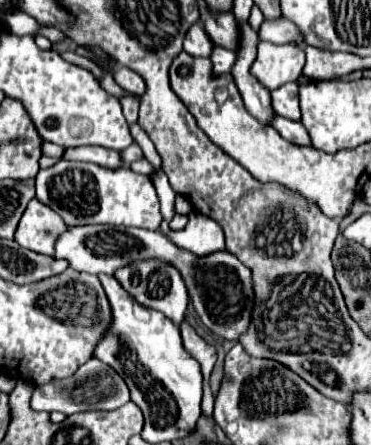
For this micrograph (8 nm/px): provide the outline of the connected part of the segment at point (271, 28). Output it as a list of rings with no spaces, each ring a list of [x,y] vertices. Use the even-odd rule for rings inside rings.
[[[278,17],[274,21],[264,19],[264,25],[260,25],[258,35],[260,35],[260,39],[270,41],[270,43],[290,43],[290,41],[294,41],[298,45],[304,43],[296,25],[292,21],[286,21],[284,17]]]

